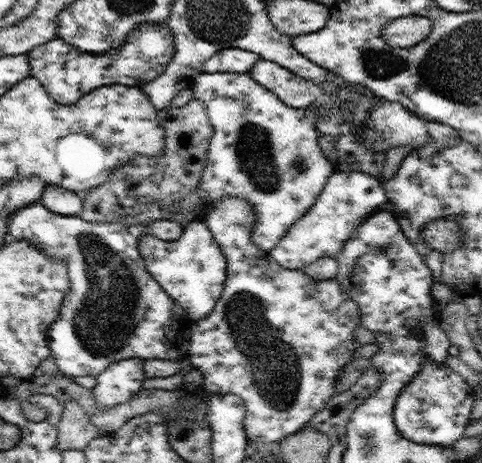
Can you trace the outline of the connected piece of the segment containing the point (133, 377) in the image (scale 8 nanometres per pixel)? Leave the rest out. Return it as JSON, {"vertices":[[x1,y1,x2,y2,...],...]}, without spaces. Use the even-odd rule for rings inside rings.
{"vertices":[[127,359,112,363,96,375,94,400,100,408,113,407,135,397,147,379,143,372,143,360]]}

